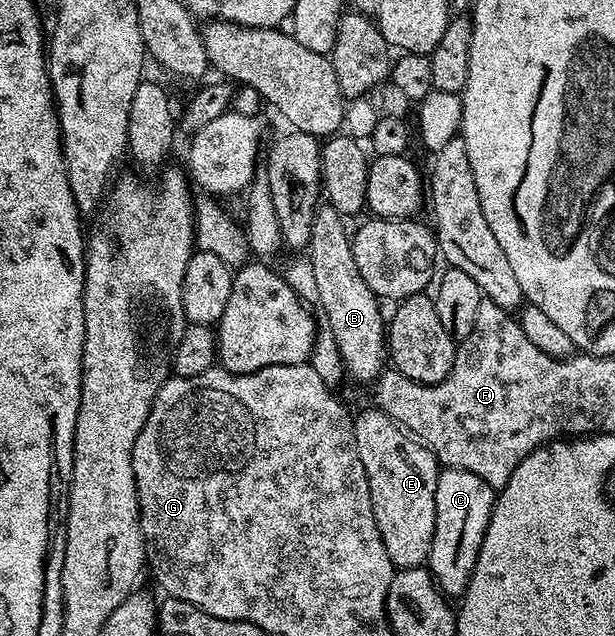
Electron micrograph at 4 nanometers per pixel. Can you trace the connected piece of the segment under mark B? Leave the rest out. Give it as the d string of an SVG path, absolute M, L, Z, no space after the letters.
M317 206L310 225L306 258L314 269L319 310L330 321L347 378L357 384L371 384L386 367L386 315L380 312L381 300L372 292L370 285L362 281L358 265L354 265L350 231L344 228L344 223L345 216L340 215L338 209Z

